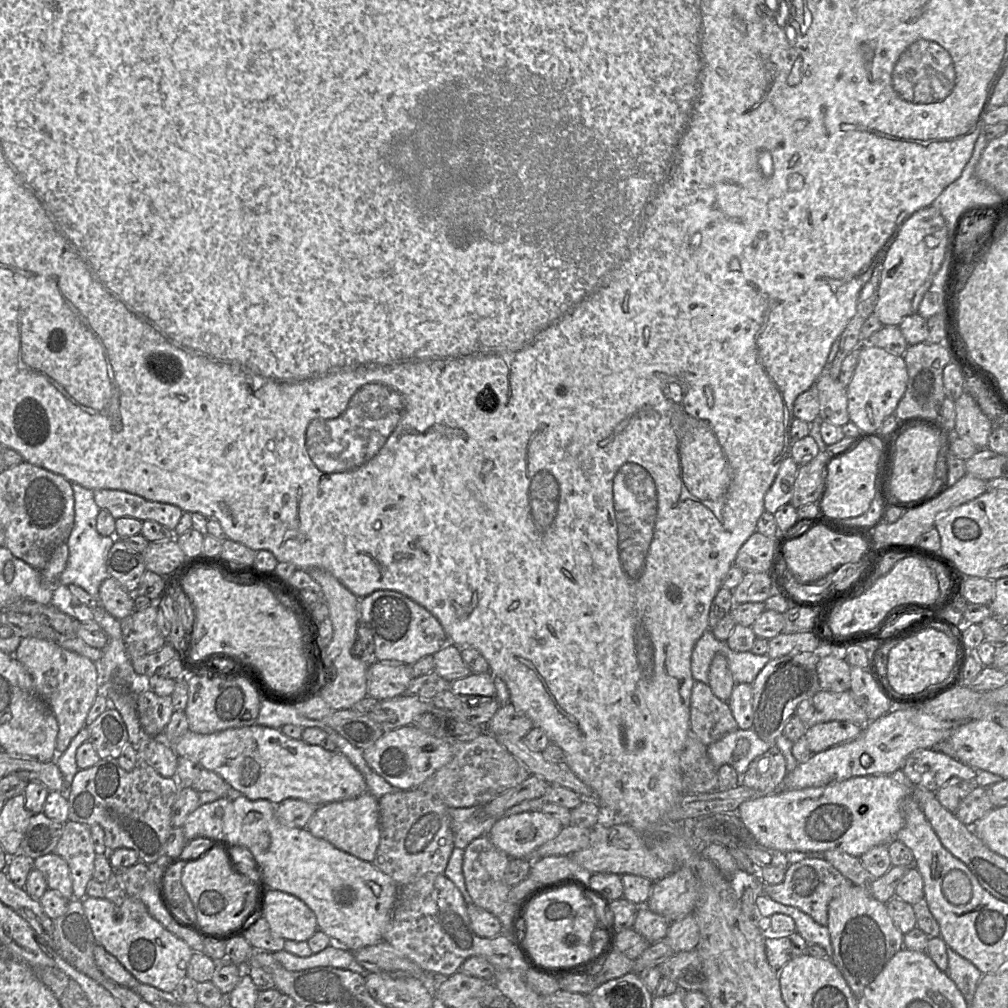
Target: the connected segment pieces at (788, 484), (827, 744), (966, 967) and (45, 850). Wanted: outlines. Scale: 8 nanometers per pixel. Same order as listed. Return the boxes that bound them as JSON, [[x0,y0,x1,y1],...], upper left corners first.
[[765,456,799,514],[804,721,863,753],[946,947,983,1006],[20,813,65,859]]

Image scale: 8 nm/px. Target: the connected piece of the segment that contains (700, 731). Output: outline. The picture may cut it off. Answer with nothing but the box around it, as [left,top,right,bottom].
[690,681,736,746]

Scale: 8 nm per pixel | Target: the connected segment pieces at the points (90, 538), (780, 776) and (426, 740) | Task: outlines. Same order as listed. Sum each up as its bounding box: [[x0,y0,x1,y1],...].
[[58,483,117,599],[741,745,787,795],[363,725,452,790]]

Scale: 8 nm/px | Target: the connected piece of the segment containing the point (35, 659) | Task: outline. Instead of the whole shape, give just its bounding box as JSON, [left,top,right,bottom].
[14,637,99,754]

